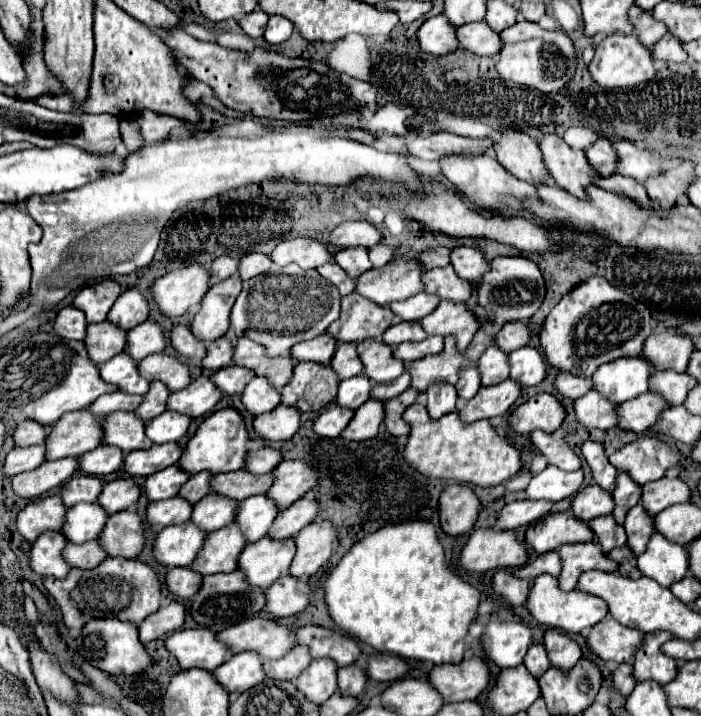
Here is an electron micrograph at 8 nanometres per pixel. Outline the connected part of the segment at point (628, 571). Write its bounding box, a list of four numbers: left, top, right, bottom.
[608,545,642,579]

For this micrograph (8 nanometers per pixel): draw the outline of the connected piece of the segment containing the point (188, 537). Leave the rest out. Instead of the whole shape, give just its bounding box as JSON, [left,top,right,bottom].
[154,523,208,567]

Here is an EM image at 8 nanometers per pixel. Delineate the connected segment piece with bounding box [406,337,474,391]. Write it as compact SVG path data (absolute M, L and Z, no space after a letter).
M446 337L446 347L442 353L428 355L420 361L412 361L406 365L406 371L412 375L412 385L418 391L426 391L428 383L434 381L446 381L456 385L458 375L462 369L472 367L474 363L464 355L464 351L456 349L456 339Z

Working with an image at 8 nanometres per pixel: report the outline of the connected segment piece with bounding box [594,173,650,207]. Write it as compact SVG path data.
M612 173L608 177L598 177L594 181L594 185L602 187L602 189L608 189L608 191L614 191L622 197L628 197L628 199L636 201L636 205L640 205L640 207L648 207L648 203L650 203L650 199L646 195L646 189L636 179L624 177L620 173Z

